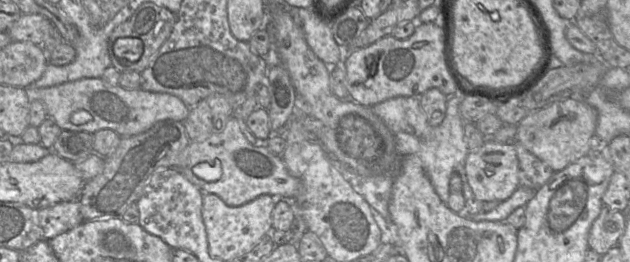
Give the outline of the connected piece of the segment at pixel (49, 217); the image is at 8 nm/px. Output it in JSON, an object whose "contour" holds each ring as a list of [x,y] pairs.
{"contour":[[[79,199],[59,202],[39,210],[39,220],[45,240],[69,231],[84,222]]]}

